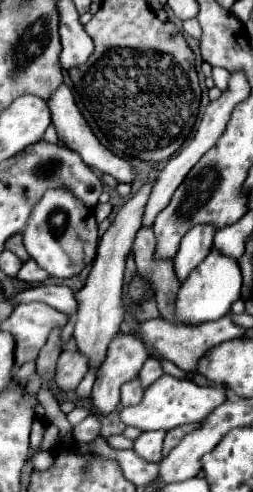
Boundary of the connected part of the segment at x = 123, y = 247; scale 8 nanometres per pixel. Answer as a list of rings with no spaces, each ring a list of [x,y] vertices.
[[[147,179],[141,185],[141,189],[137,193],[133,193],[125,201],[125,205],[117,211],[111,227],[101,237],[97,257],[93,261],[93,269],[87,277],[85,287],[75,293],[77,303],[79,303],[79,311],[75,315],[75,333],[73,333],[73,337],[75,337],[79,353],[89,359],[89,369],[95,369],[95,371],[103,365],[109,343],[115,339],[115,335],[121,333],[121,323],[123,323],[123,317],[125,317],[125,307],[123,307],[123,299],[121,299],[125,259],[127,259],[127,255],[133,247],[135,233],[141,227],[143,211],[145,211],[147,199],[151,195],[151,189],[153,189],[153,181]]]

